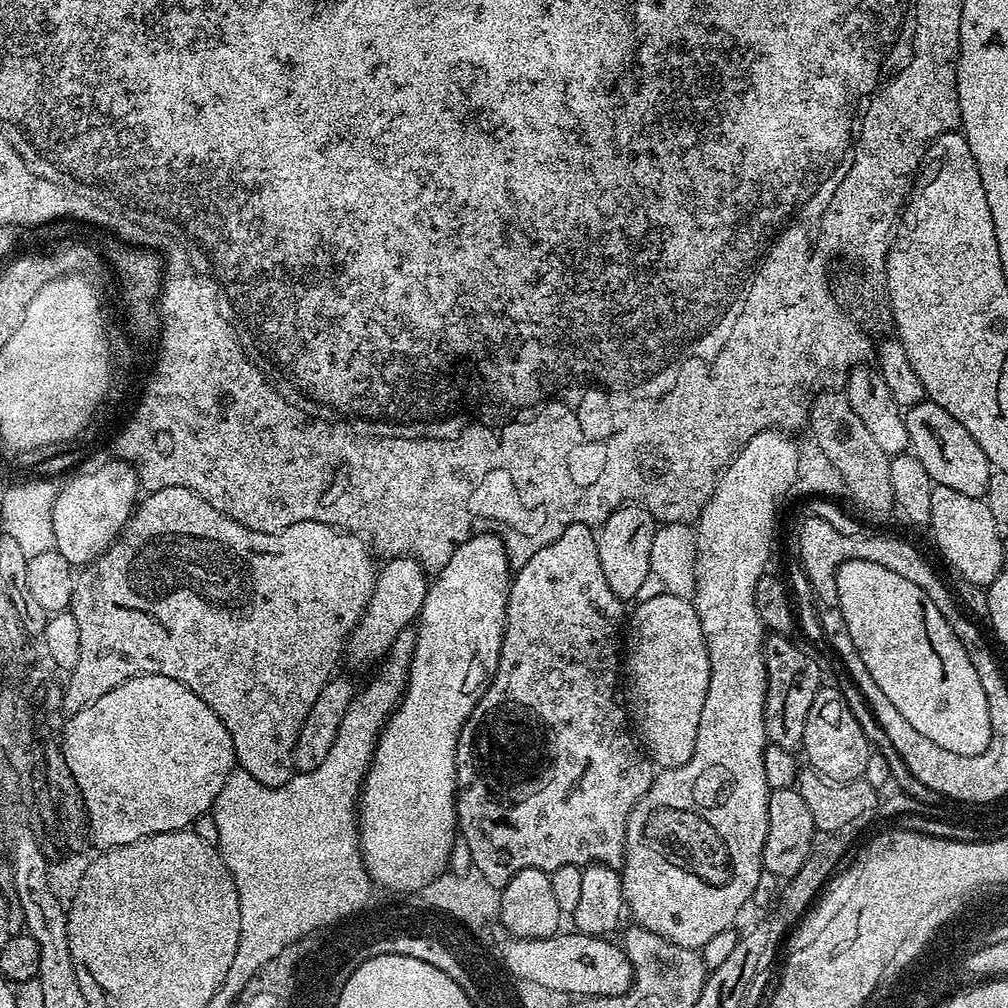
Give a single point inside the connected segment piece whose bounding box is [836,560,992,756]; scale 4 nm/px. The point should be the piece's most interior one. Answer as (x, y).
(911, 651)

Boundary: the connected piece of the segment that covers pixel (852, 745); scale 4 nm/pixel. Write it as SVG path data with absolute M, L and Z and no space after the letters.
M822 686L818 694L814 694L810 714L806 714L802 752L808 755L807 763L827 780L846 782L859 780L864 775L866 762L872 757L873 749L868 748L868 736L856 716L857 713L847 706L846 698L836 686Z

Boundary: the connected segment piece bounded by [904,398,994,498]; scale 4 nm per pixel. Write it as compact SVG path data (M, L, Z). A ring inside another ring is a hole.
M930 399L918 402L918 406L904 412L908 447L913 456L922 462L926 474L930 474L935 486L946 486L950 490L959 490L970 498L984 498L988 495L990 478L993 474L991 462L982 454L982 446L974 442L970 430L954 418L954 414L946 414L942 406Z

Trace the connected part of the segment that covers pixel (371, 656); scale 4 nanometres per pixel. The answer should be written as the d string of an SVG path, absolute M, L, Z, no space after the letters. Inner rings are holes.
M393 556L383 561L382 567L376 573L374 590L370 594L370 602L364 607L362 618L357 622L356 629L348 638L346 660L356 668L364 668L367 664L375 665L387 656L390 646L400 639L401 632L407 632L417 623L422 606L426 602L426 594L430 583L429 573L424 571L413 556Z

